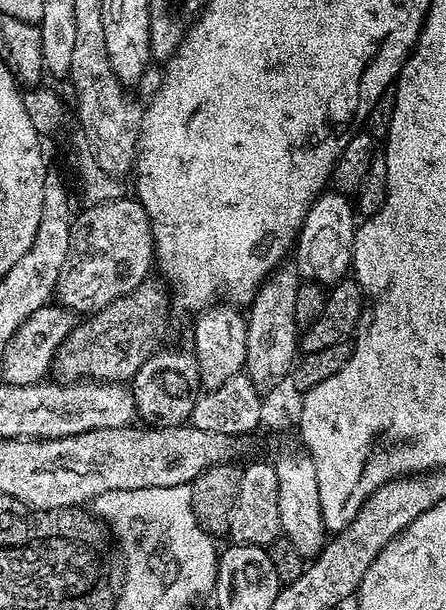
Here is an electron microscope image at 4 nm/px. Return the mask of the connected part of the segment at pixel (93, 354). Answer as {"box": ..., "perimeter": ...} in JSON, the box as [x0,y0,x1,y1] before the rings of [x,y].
{"box":[52,278,170,384],"perimeter":[[[163,278],[143,279],[133,291],[118,297],[118,301],[77,322],[52,363],[55,378],[79,381],[91,377],[97,381],[127,384],[163,344],[160,342],[168,331],[168,291],[170,295],[169,284]]]}

